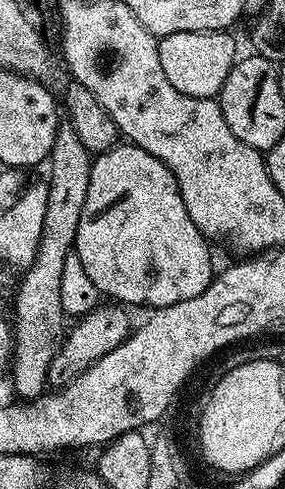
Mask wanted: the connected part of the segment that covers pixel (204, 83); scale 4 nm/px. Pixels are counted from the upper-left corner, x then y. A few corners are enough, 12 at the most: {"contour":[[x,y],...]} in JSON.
{"contour":[[228,30],[159,39],[166,80],[216,98],[238,60]]}

